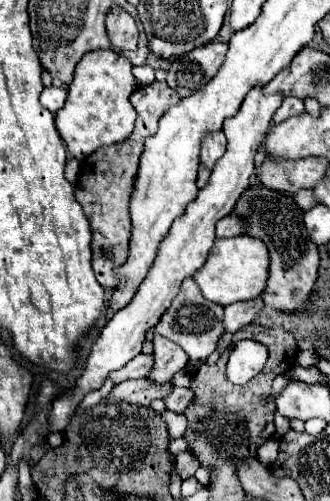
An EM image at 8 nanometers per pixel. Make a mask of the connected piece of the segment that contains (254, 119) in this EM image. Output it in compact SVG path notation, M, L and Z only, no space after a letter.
M259 86L247 94L241 110L233 118L225 120L223 132L227 136L227 152L217 160L207 186L199 190L199 196L195 198L195 202L187 206L181 218L173 220L167 236L159 244L153 266L149 268L133 300L123 310L119 310L109 320L109 324L101 330L97 342L91 346L91 352L85 360L83 374L75 380L75 386L73 386L75 392L67 392L67 396L59 396L59 400L51 404L51 432L63 432L69 420L73 418L75 410L79 408L81 400L85 398L85 394L101 388L111 372L115 372L117 368L123 368L131 358L135 358L141 352L145 334L159 322L159 316L171 306L173 298L179 292L181 282L187 276L193 276L205 264L207 254L215 242L215 224L233 212L235 200L239 200L239 196L251 186L253 158L281 102L283 102L281 94L263 94Z

